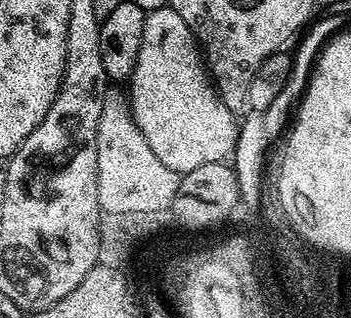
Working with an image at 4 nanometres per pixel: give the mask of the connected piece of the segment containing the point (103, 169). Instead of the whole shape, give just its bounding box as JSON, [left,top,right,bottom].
[96,90,180,212]

